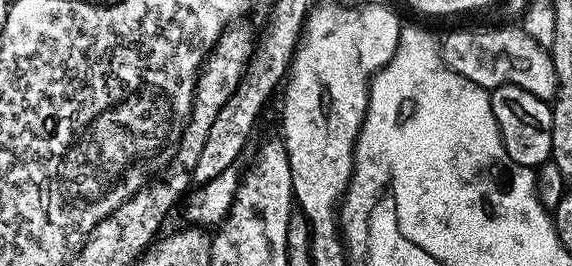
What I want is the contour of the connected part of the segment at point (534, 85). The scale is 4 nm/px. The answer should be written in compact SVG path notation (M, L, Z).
M522 26L515 27L495 27L492 31L455 31L441 43L443 59L447 62L447 67L461 77L473 81L477 85L488 89L504 87L505 84L517 85L529 93L533 93L538 99L554 100L556 95L556 77L554 61L552 61L548 48L538 44L533 37L523 31Z

